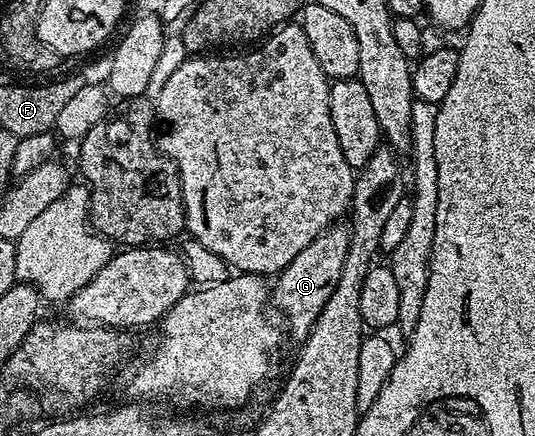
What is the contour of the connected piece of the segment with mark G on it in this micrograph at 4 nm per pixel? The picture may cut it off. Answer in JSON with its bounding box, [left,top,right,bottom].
[270,224,350,340]

